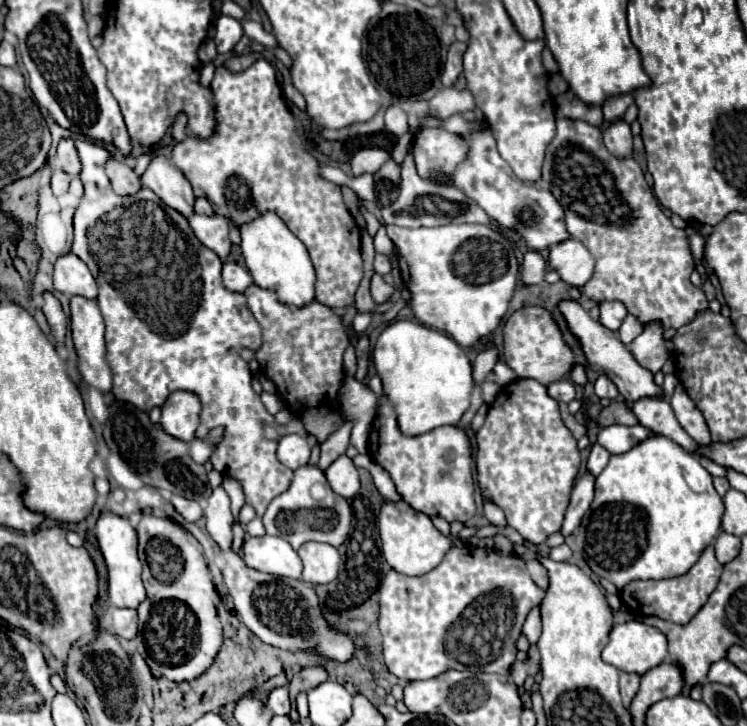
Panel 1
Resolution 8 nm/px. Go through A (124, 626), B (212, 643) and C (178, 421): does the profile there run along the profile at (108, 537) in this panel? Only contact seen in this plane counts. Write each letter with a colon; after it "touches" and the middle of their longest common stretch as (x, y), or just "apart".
A: touches (126, 607)
B: touches (141, 567)
C: apart

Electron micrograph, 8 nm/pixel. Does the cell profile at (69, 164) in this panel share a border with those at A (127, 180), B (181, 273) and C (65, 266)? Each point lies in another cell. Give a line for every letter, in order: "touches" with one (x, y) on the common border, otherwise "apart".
A: apart
B: touches (78, 158)
C: apart

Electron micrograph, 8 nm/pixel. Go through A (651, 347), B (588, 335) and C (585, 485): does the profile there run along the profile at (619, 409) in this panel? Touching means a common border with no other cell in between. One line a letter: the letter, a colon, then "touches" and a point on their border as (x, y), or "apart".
A: apart
B: touches (625, 401)
C: apart

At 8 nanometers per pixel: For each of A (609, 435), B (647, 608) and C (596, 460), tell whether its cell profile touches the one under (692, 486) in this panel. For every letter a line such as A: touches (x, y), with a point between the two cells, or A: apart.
A: touches (632, 445)
B: touches (669, 577)
C: touches (604, 467)

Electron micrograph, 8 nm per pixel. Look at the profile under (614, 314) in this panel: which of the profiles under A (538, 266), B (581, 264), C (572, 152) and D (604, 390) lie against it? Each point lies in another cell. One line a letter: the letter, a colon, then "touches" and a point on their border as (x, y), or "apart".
A: apart
B: apart
C: touches (617, 301)
D: apart

